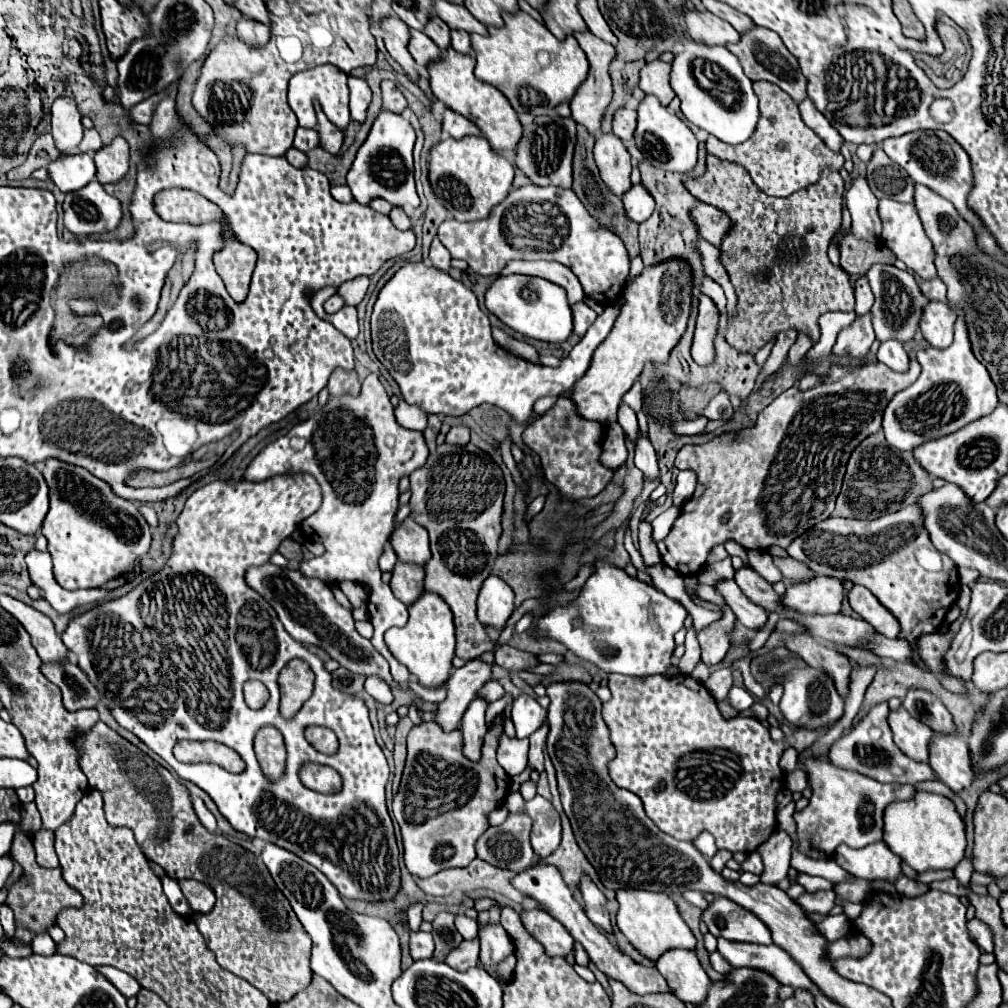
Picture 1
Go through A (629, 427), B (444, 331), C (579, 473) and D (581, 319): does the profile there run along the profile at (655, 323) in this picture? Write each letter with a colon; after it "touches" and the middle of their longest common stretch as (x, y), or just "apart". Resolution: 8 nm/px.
A: touches (617, 411)
B: touches (595, 351)
C: touches (584, 417)
D: apart

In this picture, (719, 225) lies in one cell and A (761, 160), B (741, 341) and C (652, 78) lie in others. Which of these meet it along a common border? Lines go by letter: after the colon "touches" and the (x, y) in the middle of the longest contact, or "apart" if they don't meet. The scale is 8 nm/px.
A: apart
B: touches (721, 212)
C: apart

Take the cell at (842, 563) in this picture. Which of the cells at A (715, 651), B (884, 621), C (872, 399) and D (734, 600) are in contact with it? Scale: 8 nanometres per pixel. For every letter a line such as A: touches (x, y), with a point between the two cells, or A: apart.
A: apart
B: touches (897, 621)
C: touches (807, 529)
D: apart

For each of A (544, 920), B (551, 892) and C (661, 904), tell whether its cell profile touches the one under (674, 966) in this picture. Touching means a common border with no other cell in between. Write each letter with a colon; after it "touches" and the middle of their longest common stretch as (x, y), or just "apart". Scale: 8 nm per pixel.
A: apart
B: touches (663, 977)
C: touches (673, 948)

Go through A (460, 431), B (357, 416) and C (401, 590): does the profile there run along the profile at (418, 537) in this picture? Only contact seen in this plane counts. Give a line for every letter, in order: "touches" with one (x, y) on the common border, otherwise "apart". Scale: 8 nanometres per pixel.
A: apart
B: touches (391, 532)
C: touches (411, 562)

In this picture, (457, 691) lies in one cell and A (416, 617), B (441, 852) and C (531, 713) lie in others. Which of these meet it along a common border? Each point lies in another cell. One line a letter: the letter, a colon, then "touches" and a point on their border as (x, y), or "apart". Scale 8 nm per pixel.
A: touches (449, 677)
B: touches (443, 729)
C: apart

